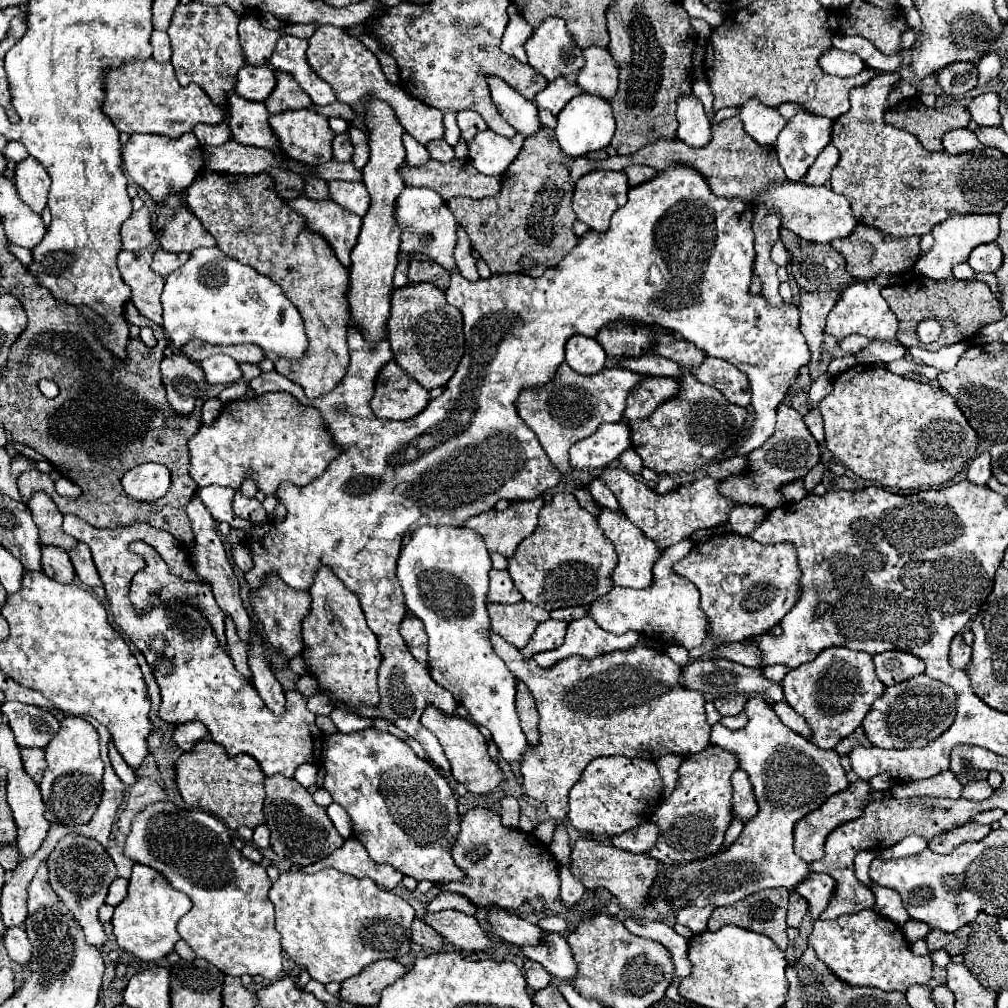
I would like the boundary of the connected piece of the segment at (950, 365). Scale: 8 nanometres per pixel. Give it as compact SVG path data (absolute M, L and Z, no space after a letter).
M964 341L964 343L956 343L956 345L950 345L950 347L944 347L940 349L938 353L930 353L930 351L924 351L922 347L910 347L910 355L916 359L916 361L922 361L926 365L932 365L932 367L938 367L940 371L952 371L960 359L960 355L970 347L972 343Z

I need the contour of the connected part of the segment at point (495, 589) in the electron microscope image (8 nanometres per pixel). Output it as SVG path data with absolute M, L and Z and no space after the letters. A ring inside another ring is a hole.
M490 569L490 591L486 599L492 603L518 603L522 595L512 585L512 577L506 571Z

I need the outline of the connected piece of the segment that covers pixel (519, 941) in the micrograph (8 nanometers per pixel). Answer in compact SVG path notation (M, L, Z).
M498 907L488 909L488 919L502 939L506 939L508 943L514 943L518 947L540 945L540 941L546 935L538 925L528 923L526 919L514 915L510 911L498 909Z

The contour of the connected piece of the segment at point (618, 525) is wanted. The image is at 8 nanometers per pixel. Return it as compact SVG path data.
M600 507L600 515L598 515L598 525L604 531L604 535L614 543L616 553L618 553L618 563L616 569L610 573L614 585L620 587L632 587L632 589L644 589L652 583L652 567L654 563L660 559L662 549L648 539L640 527L636 527L634 523L630 523L630 519L624 517L624 513L614 513L610 509Z

